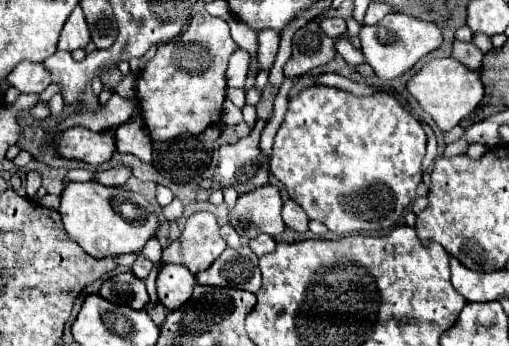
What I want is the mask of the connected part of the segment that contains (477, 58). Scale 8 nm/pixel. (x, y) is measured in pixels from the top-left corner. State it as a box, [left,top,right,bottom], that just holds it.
[452,40,484,70]

